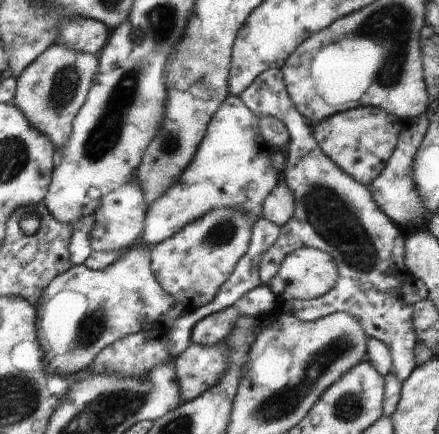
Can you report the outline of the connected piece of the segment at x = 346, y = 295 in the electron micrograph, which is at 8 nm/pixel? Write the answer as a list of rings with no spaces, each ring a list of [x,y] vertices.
[[[280,69],[265,71],[239,98],[257,117],[272,116],[291,132],[291,144],[286,150],[287,168],[281,173],[281,179],[295,198],[295,213],[287,224],[280,226],[278,240],[262,254],[262,260],[258,264],[261,284],[266,286],[276,276],[282,260],[297,247],[313,247],[330,254],[339,270],[339,280],[336,280],[335,287],[327,295],[310,300],[290,300],[285,304],[294,312],[294,317],[307,322],[336,312],[358,316],[366,335],[380,340],[390,350],[392,372],[398,376],[398,380],[406,381],[418,365],[418,341],[412,324],[412,305],[400,298],[400,288],[408,276],[411,276],[406,270],[407,264],[404,264],[404,236],[380,212],[375,200],[372,200],[368,186],[344,173],[319,148],[313,127],[290,100]]]

